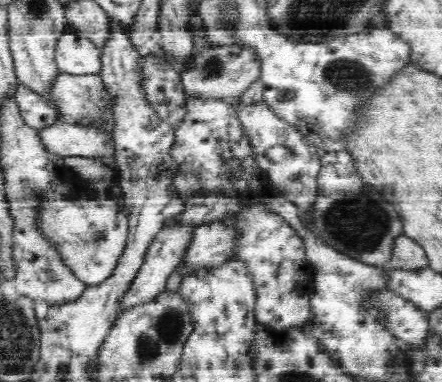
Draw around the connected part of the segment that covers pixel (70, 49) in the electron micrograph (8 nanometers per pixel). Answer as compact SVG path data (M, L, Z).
M68 29L60 36L55 54L62 73L83 76L103 72L102 50L75 30Z

